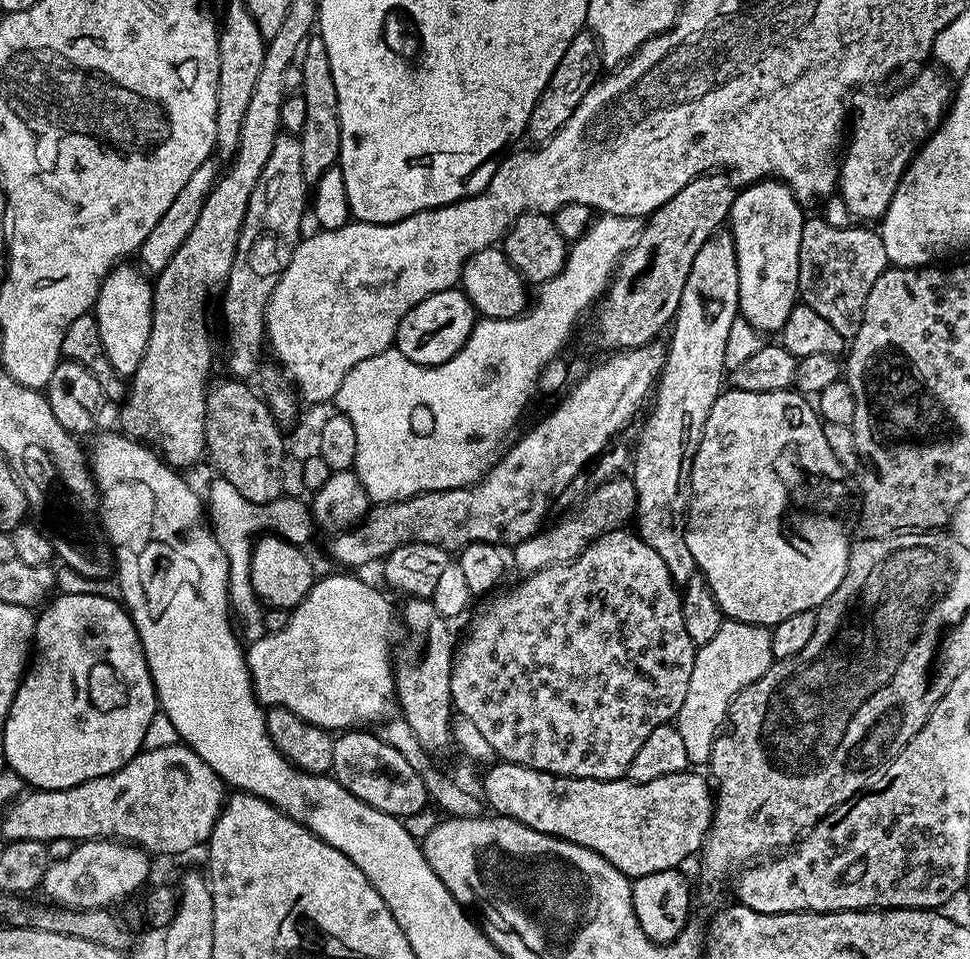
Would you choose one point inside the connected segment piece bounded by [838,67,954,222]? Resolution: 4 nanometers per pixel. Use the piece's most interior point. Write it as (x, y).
(885, 131)

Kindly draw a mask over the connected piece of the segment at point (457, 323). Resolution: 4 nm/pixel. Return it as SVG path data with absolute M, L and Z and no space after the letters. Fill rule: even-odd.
M459 287L447 288L438 294L430 294L430 298L422 298L422 302L414 305L406 314L406 318L398 322L394 347L402 354L406 354L410 362L426 366L441 364L454 358L454 354L462 350L477 319L478 313L468 301L466 293Z

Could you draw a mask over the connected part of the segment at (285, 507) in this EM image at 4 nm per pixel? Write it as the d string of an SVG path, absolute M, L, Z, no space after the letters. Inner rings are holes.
M221 476L215 479L210 486L208 496L206 492L206 500L209 519L213 525L216 525L217 535L227 554L229 607L234 613L243 639L247 643L260 641L264 635L267 635L267 630L264 622L264 606L257 597L253 582L250 581L250 558L253 546L257 538L267 530L278 531L285 539L293 542L302 539L311 532L314 518L303 499L283 496L276 499L274 503L254 503L244 498L228 479Z

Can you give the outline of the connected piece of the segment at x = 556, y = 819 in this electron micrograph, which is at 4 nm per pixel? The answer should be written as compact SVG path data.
M497 761L484 776L482 796L495 815L512 817L539 833L568 840L583 848L594 850L613 864L623 876L635 878L654 874L658 870L680 868L687 856L695 857L704 844L704 835L712 819L714 792L709 781L696 770L678 774L666 774L666 778L654 778L654 782L634 784L627 778L595 780L574 778L534 770L521 764Z

